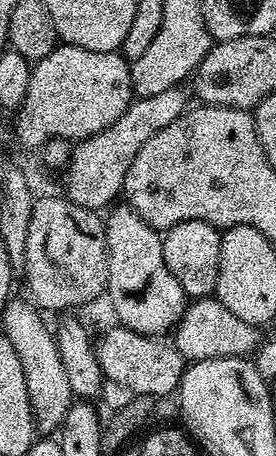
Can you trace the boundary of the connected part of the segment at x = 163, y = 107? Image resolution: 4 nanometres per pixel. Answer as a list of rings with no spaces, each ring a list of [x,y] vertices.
[[[182,86],[173,89],[165,89],[165,93],[157,93],[157,97],[145,97],[144,99],[132,98],[131,104],[101,133],[90,135],[87,139],[78,140],[74,144],[71,160],[65,174],[62,176],[65,198],[70,203],[76,203],[87,207],[90,211],[99,211],[103,207],[110,208],[120,198],[125,181],[125,173],[129,173],[129,165],[133,165],[133,157],[141,153],[141,145],[149,141],[165,125],[173,125],[188,110],[187,95]]]

